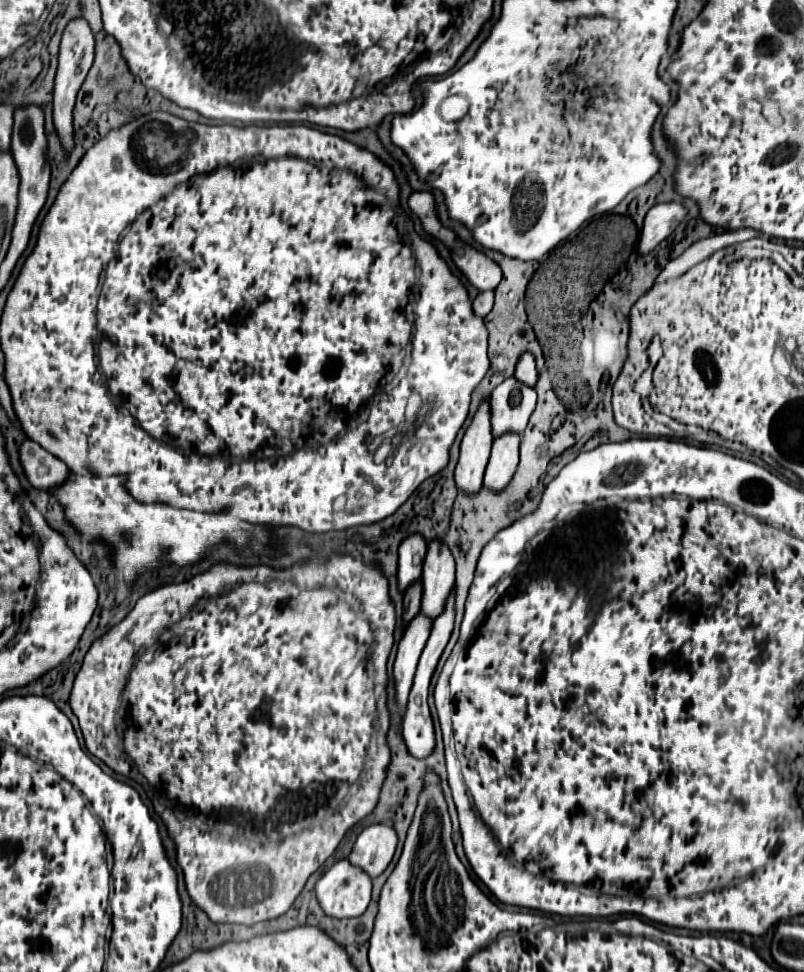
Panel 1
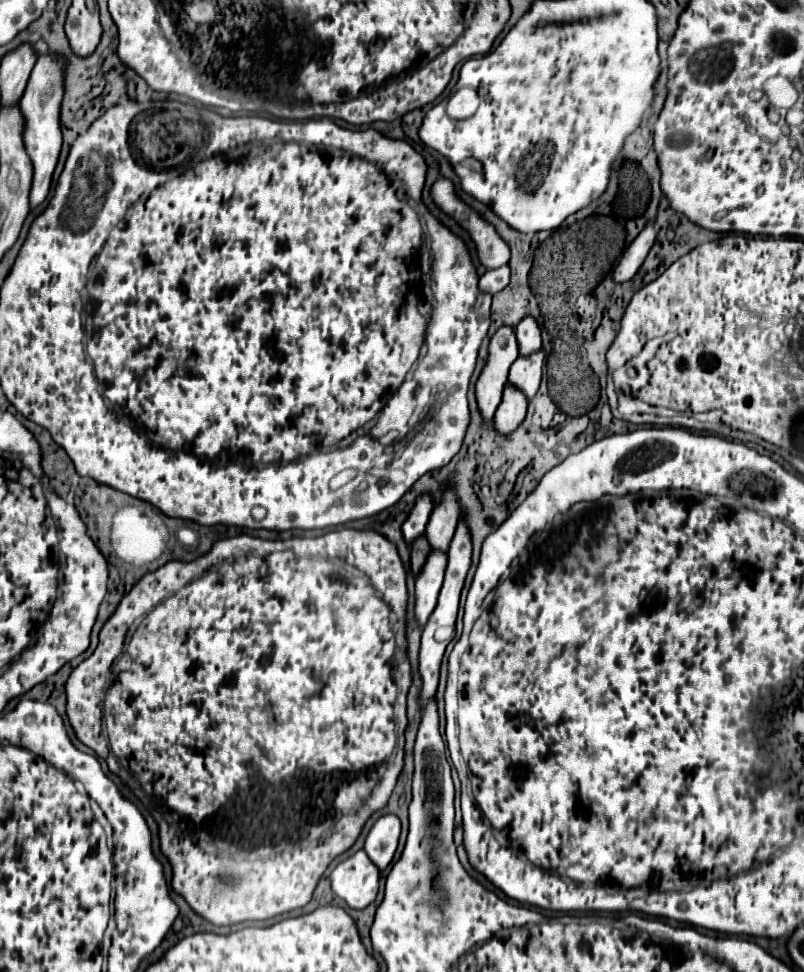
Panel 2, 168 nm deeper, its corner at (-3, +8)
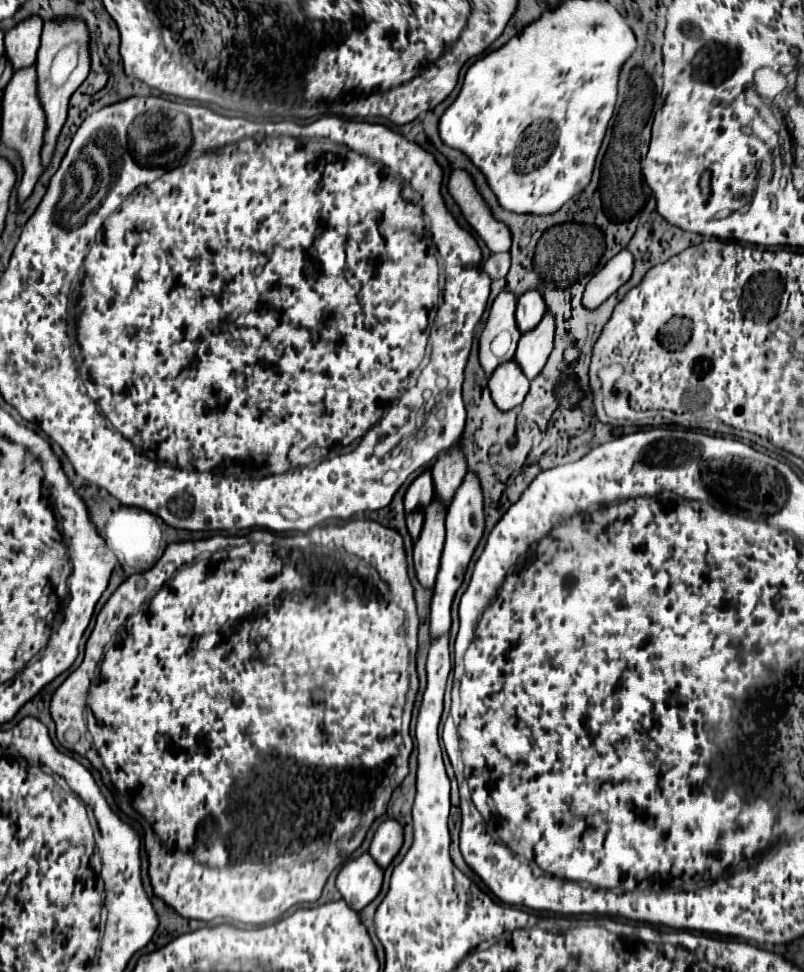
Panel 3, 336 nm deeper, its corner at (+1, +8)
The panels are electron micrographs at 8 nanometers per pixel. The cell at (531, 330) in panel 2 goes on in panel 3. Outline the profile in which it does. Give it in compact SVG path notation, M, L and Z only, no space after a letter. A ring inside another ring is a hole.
M526 292L524 296L520 296L518 308L516 308L516 324L518 324L520 332L526 334L532 328L536 328L536 324L540 324L540 320L542 320L544 312L546 312L546 306L544 306L540 292Z

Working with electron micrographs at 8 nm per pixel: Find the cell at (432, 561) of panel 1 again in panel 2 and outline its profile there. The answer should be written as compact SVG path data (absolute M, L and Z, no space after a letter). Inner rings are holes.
M444 492L440 504L432 510L424 532L432 548L448 550L458 518L460 518L460 506L456 504L456 496L452 496L452 492Z

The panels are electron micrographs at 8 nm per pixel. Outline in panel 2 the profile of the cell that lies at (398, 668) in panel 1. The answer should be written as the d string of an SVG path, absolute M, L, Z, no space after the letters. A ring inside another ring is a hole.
M430 550L430 556L424 562L424 568L416 576L416 618L420 626L428 622L428 616L436 608L444 570L446 570L446 552Z

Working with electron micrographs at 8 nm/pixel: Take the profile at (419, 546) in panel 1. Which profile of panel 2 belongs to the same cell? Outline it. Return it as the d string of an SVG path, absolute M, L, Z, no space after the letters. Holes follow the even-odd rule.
M424 494L424 496L420 496L420 500L416 500L416 504L414 504L410 516L408 516L408 520L402 526L402 532L404 532L404 538L406 538L408 544L412 544L414 538L418 538L418 536L424 534L432 508L434 508L432 496Z

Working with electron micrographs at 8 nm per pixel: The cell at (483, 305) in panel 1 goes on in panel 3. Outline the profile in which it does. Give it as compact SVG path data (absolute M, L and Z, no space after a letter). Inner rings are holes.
M504 252L504 254L496 254L496 256L490 256L490 260L484 264L484 272L492 278L492 280L500 280L508 274L510 270L510 254Z

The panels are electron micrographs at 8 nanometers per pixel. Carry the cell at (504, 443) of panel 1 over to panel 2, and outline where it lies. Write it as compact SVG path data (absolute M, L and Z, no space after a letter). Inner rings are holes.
M506 384L500 408L496 410L496 416L494 416L496 430L500 434L514 432L526 416L526 406L528 406L528 400L524 400L524 394L518 392L518 388L512 388L512 384Z

